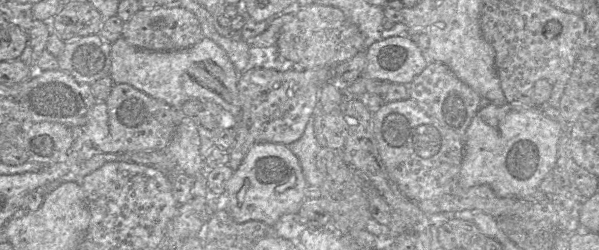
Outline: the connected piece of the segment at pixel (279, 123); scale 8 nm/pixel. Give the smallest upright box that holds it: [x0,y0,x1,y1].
[228,61,334,171]

